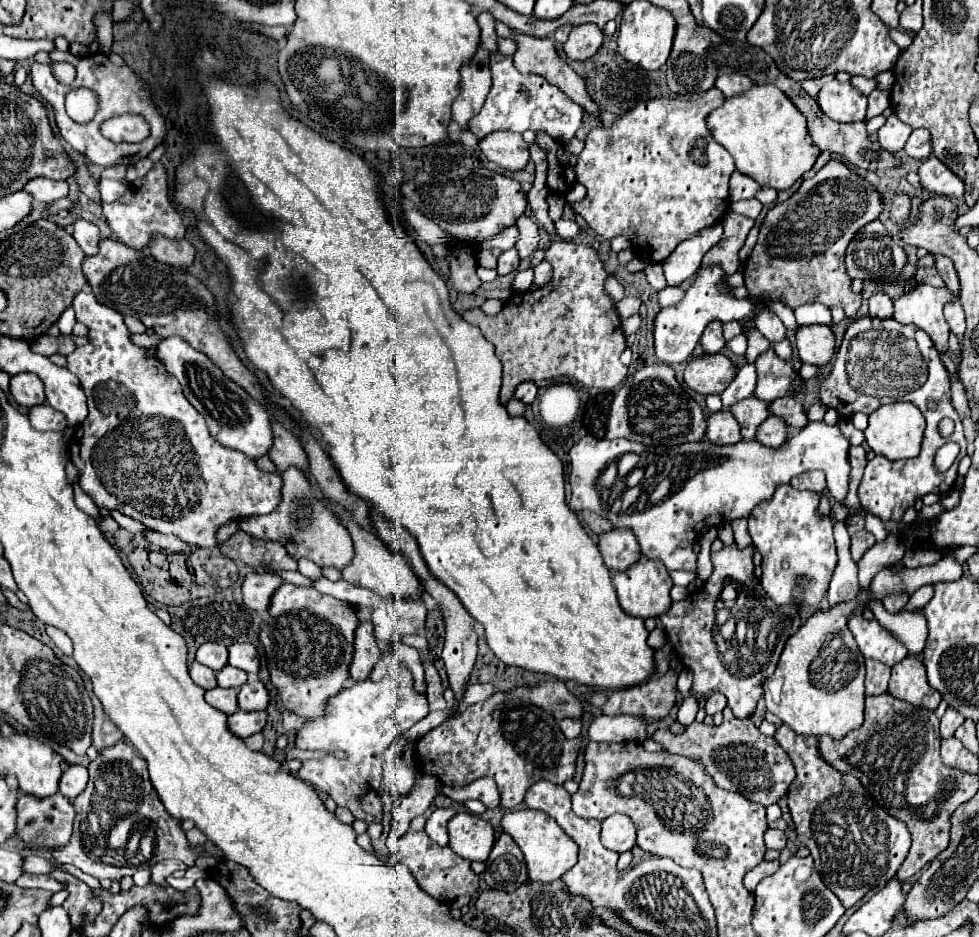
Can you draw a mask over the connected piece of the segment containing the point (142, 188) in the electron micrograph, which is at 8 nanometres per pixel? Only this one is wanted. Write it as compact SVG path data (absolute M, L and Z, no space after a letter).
M154 164L154 168L144 178L132 182L118 200L110 204L102 204L102 210L116 238L124 244L130 244L130 248L150 246L156 234L166 236L168 240L182 240L186 232L186 226L182 224L182 218L180 218L180 210L176 208L176 204L168 194L168 180L162 164Z

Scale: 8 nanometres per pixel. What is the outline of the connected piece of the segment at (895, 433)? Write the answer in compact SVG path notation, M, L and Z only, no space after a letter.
M894 402L894 404L880 406L878 410L874 410L868 416L868 428L864 430L864 434L866 434L868 446L876 454L884 454L890 460L900 460L900 458L918 456L924 428L926 428L924 416L914 404L910 404L910 402Z

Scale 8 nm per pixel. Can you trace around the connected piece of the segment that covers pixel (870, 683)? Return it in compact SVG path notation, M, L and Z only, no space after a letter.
M866 660L866 694L884 694L888 688L888 680L890 666L876 660Z

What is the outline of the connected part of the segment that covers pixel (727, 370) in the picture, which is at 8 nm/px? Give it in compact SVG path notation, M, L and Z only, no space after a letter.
M702 354L688 362L684 370L684 382L694 392L708 396L708 394L722 394L724 388L734 378L736 366L724 354Z

